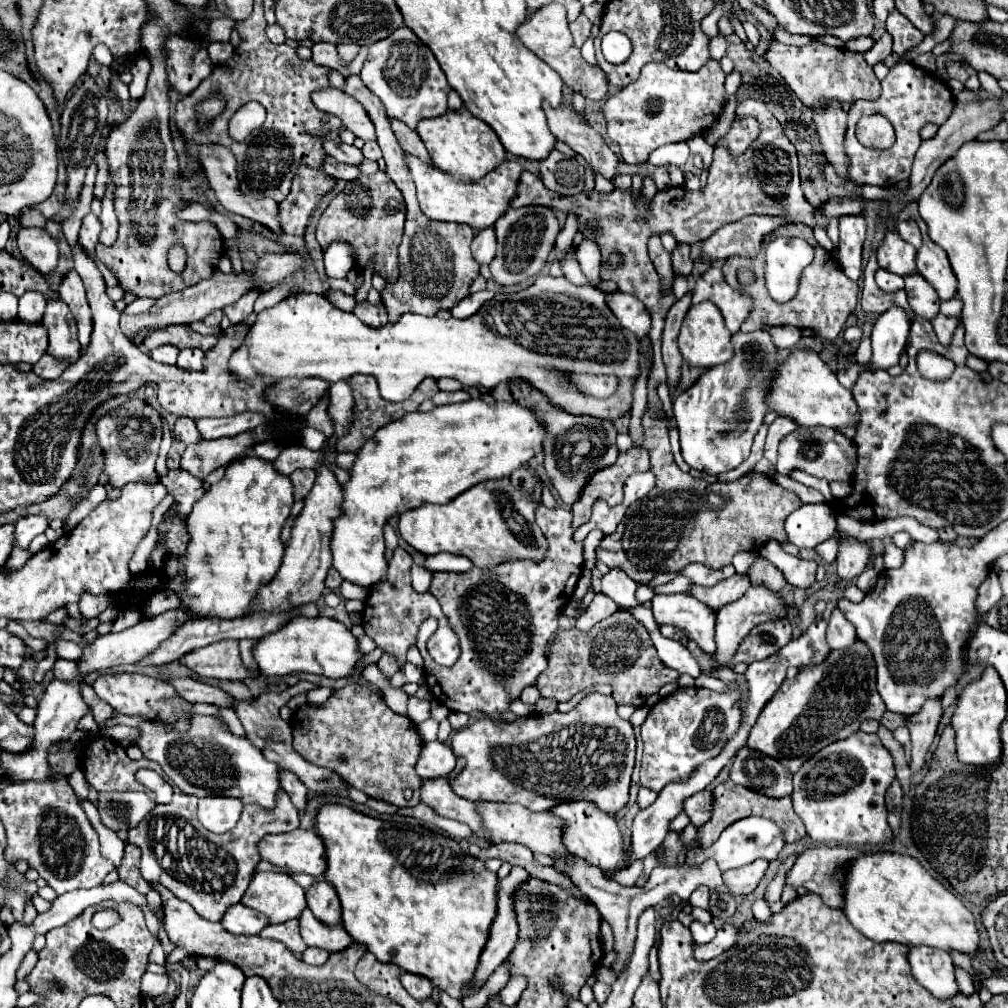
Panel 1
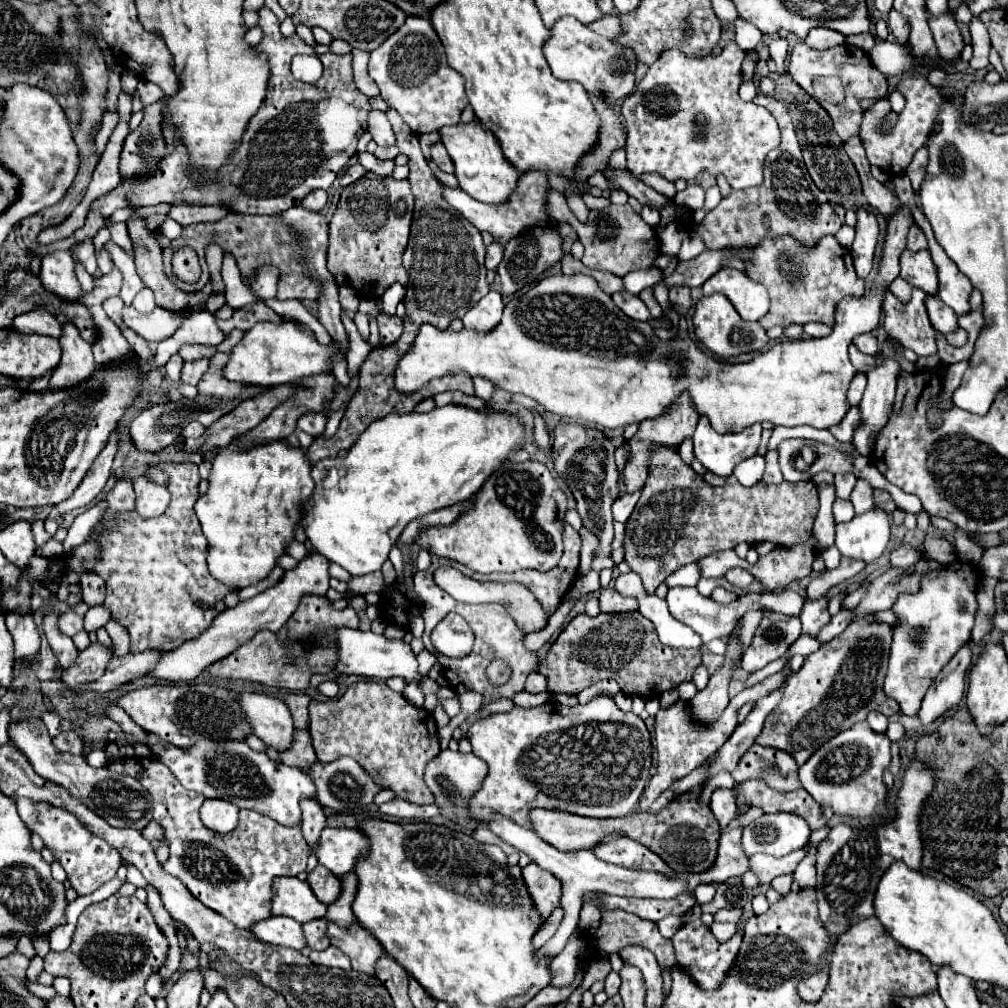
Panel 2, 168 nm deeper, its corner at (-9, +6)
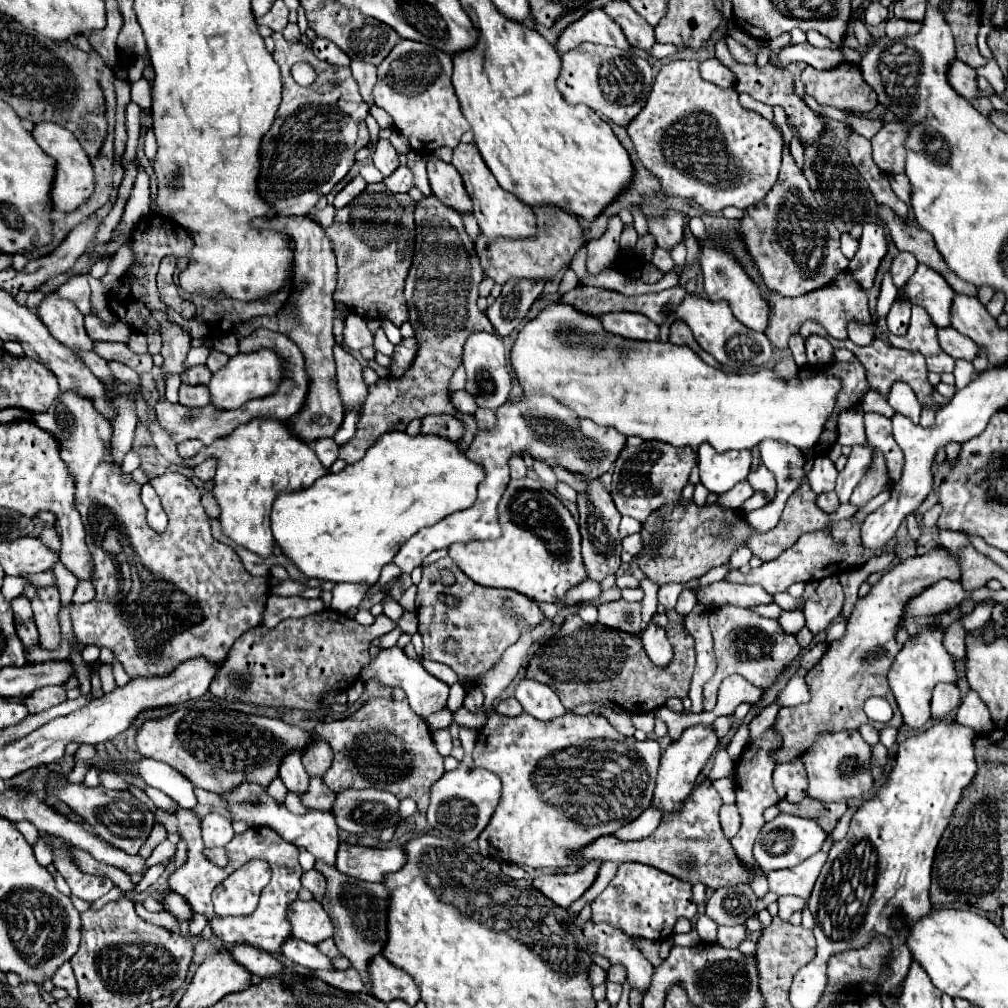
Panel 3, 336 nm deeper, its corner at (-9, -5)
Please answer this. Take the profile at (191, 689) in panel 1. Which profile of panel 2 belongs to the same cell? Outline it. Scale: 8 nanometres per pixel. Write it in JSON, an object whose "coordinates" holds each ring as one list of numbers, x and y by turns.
{"coordinates":[[240,692,238,696,242,710,250,718,254,734,262,742,266,742,276,752,286,752,288,748,292,748,294,740,292,716,282,700,250,692]]}

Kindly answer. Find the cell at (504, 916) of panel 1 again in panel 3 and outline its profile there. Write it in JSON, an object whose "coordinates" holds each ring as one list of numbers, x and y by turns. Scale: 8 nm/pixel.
{"coordinates":[[588,863,576,873,554,873,554,875,540,875,532,881,542,895,546,895,550,901,558,903,558,907,568,909,572,901,580,899,582,893,592,885,600,865]]}

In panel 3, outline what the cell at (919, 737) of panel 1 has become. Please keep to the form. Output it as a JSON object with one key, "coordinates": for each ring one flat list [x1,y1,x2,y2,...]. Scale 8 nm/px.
{"coordinates":[[938,683,932,695,932,719,944,719,952,715,962,701,960,687,956,683]]}

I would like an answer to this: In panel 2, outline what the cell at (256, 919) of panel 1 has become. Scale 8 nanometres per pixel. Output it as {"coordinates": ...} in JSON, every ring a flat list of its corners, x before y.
{"coordinates":[[272,916,270,920,264,920,262,924,254,924,252,932,254,936,258,936,258,940,266,944,286,946,286,948,296,948,296,950,306,948,302,924,286,916]]}

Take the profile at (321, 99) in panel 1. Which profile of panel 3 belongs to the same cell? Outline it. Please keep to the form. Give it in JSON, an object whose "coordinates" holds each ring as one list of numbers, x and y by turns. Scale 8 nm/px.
{"coordinates":[[380,139,374,147,374,155,372,155,372,163,380,169,380,173,384,177,392,175,394,169,398,167,398,153,392,147,392,143,388,139]]}

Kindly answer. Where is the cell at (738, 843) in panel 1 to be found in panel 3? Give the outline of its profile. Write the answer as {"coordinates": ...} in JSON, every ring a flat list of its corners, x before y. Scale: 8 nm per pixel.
{"coordinates":[[780,813,774,821,766,823,758,833,758,839,754,843,754,859,764,871,794,867,804,859,808,859,810,855,818,853,824,839,826,839,826,833,818,827,814,819,802,819,802,817]]}

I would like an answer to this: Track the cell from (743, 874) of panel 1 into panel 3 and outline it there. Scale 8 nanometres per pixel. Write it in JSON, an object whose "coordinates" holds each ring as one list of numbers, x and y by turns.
{"coordinates":[[818,851,798,867,766,873,770,891,776,895,798,895,802,899,808,899,824,863,826,863,826,853]]}

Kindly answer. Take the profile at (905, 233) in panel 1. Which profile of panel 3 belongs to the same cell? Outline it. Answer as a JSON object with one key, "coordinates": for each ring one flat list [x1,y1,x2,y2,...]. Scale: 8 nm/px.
{"coordinates":[[898,253,898,257,892,261,892,279,898,289,902,289,902,285,912,277,916,267,918,267,918,261,914,255]]}

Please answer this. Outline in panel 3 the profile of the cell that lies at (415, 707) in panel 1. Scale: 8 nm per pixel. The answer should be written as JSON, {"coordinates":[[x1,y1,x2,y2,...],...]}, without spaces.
{"coordinates":[[398,647,380,649,378,655,372,657,366,667,362,667,358,679,364,681,364,683,366,683,366,681,378,681,380,685,386,685,386,687,400,687,400,689,404,689,412,711,414,711,416,715,420,715,422,719,426,719,430,713,436,713,438,709,444,709,444,707,446,707,446,699,448,699,448,691,450,691,450,685,446,685,444,681,440,681,440,679,436,679,434,675,430,675,430,673,420,665,420,661,408,657,408,655,406,655,402,649,398,649]]}

